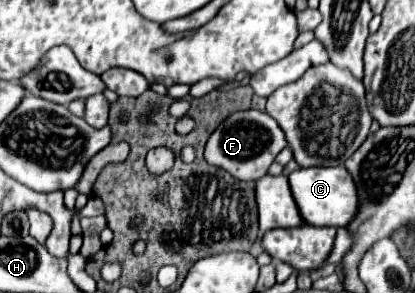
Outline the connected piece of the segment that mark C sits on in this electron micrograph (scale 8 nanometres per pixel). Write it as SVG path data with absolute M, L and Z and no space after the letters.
M344 165L336 167L304 167L290 177L290 189L302 211L302 217L316 227L346 227L356 217L360 201L356 183Z

